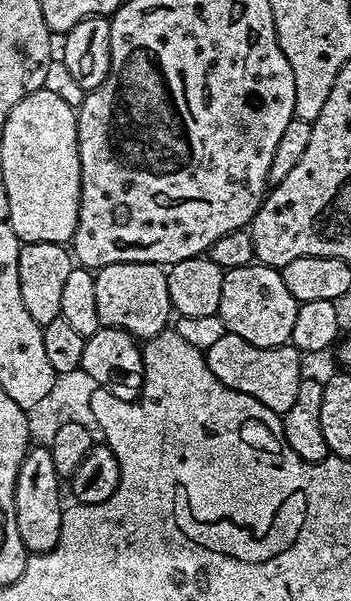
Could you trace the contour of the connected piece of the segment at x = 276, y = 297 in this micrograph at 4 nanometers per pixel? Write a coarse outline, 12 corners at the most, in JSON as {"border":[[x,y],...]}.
{"border":[[280,270],[225,271],[217,315],[253,347],[284,347],[298,306]]}

